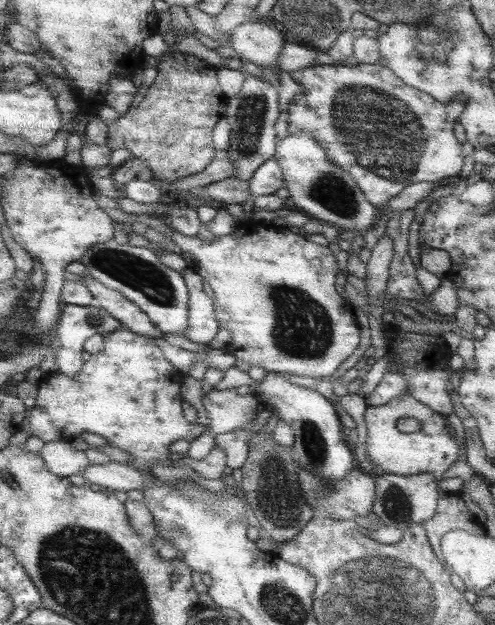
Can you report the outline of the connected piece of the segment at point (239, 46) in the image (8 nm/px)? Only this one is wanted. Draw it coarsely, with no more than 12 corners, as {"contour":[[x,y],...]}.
{"contour":[[261,21],[230,33],[242,61],[278,67],[284,35]]}

